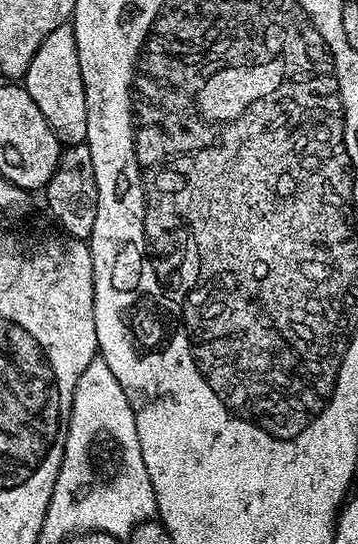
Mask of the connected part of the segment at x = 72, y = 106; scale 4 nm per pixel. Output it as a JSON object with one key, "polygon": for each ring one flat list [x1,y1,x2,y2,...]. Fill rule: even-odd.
{"polygon":[[71,24,59,25,46,39,42,47,30,59,30,67,25,71,22,84,30,99,38,103,38,111,50,123,61,146,82,145,88,140,86,135,86,91,82,83,82,67,78,67,78,43,74,39]]}

